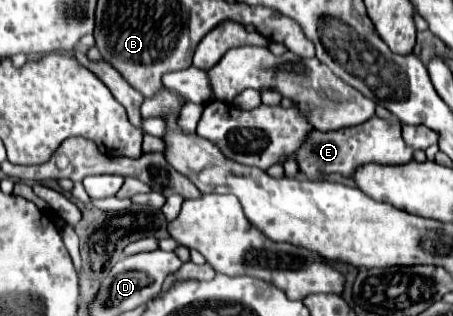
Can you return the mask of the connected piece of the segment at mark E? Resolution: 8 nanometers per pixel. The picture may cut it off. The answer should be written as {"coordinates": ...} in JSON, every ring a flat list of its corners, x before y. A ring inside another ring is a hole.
{"coordinates":[[372,117,362,125,342,127,338,131,316,131,316,129,308,131,306,141,296,151,294,157,296,157,300,173,304,173,308,179,324,179,332,173,350,177,356,173,358,167,364,167,368,163,404,165,412,159,412,151,410,151,410,147,406,147,406,143,402,139,398,121]]}

